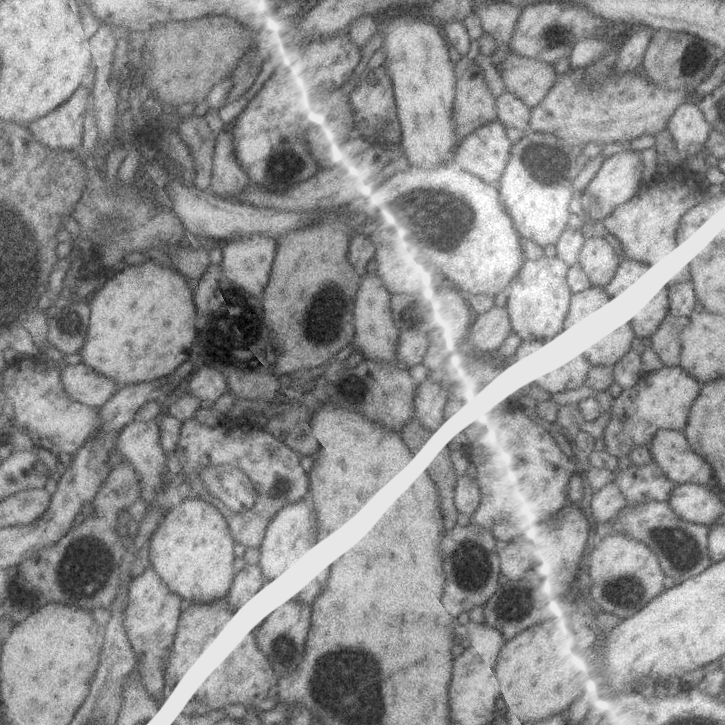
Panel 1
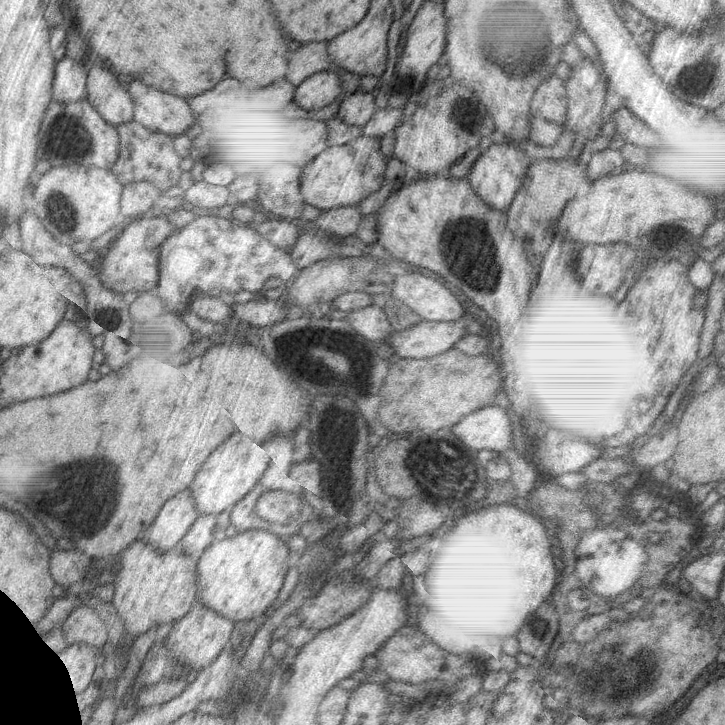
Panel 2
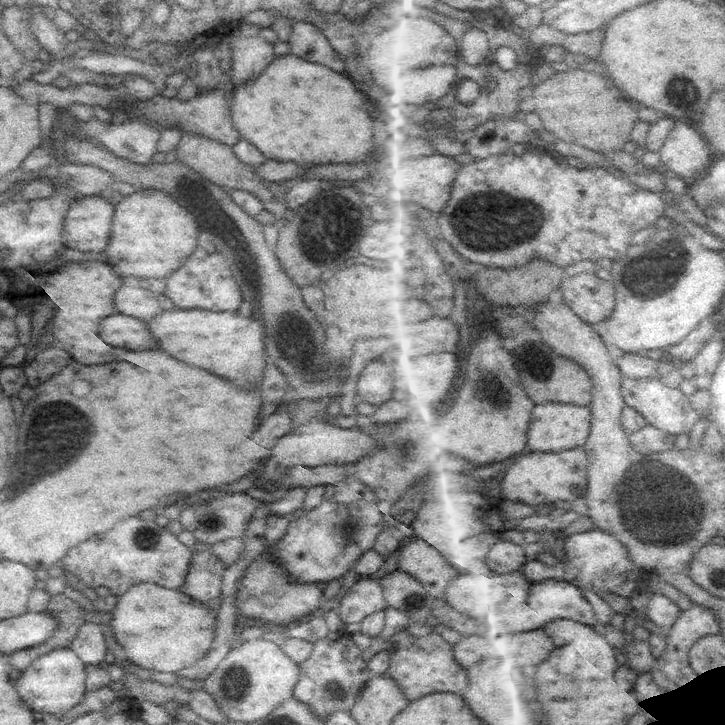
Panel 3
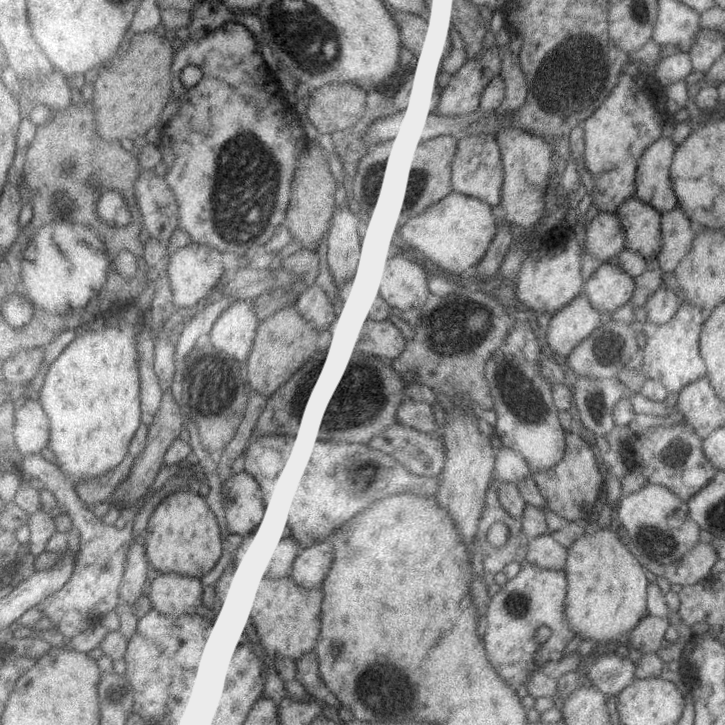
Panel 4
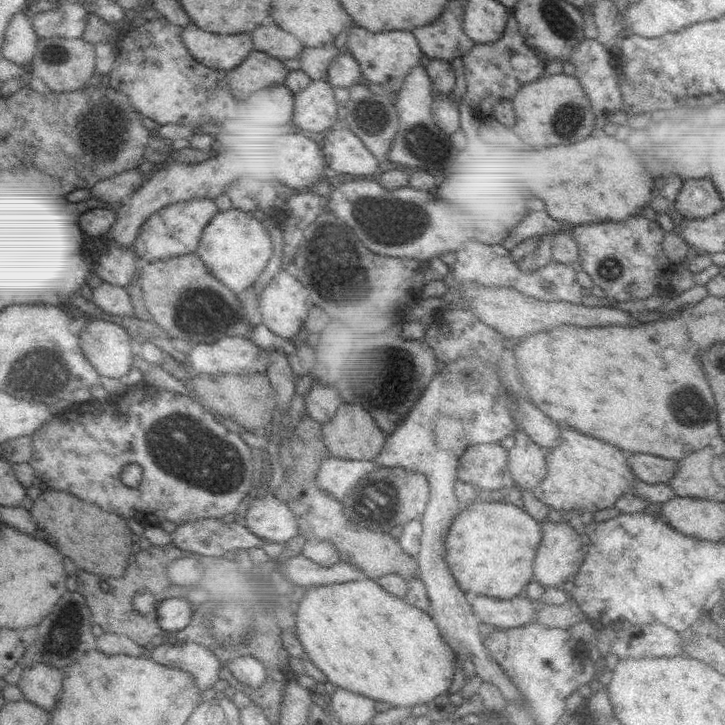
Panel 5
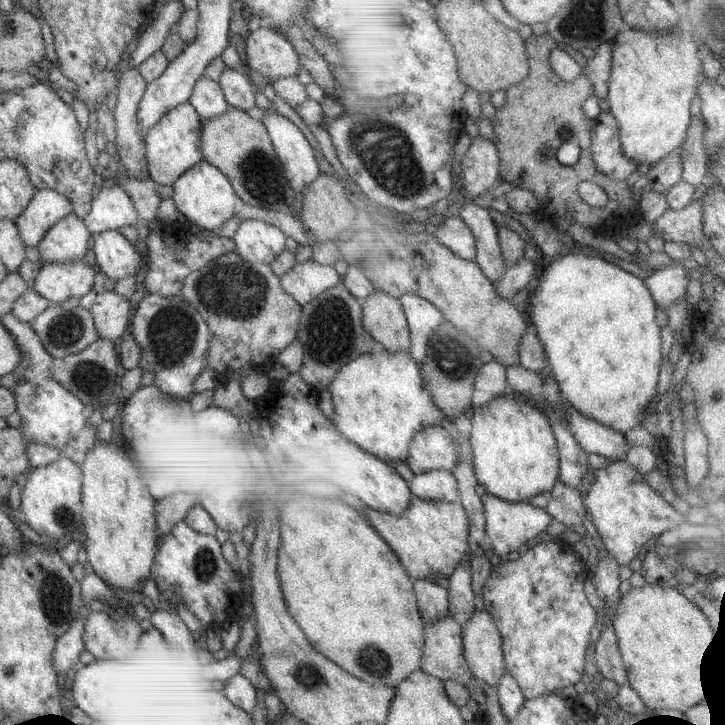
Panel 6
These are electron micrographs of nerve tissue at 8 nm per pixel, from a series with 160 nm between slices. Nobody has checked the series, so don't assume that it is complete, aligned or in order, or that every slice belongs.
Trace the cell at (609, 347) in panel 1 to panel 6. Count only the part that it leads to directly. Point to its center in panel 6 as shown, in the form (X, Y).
(60, 281)

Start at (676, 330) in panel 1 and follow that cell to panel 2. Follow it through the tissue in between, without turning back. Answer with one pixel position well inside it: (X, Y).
(273, 98)

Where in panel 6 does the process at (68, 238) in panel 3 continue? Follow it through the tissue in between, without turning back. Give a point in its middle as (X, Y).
(509, 526)

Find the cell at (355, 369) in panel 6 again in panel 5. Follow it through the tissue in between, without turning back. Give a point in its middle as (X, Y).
(464, 403)

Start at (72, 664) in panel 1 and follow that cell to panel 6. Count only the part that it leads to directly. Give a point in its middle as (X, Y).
(665, 647)

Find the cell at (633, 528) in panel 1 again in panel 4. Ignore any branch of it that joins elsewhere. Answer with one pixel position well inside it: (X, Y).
(724, 510)

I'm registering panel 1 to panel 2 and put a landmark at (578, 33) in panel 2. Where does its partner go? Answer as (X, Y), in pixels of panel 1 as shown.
(579, 28)

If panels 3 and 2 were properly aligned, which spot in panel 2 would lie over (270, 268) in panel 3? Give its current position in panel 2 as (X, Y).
(358, 480)

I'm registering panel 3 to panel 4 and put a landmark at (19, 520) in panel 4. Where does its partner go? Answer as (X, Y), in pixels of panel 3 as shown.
(159, 45)

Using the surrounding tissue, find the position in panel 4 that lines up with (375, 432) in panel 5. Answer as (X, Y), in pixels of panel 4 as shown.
(272, 385)

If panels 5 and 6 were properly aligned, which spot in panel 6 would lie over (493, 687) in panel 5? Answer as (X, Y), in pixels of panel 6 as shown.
(636, 459)

